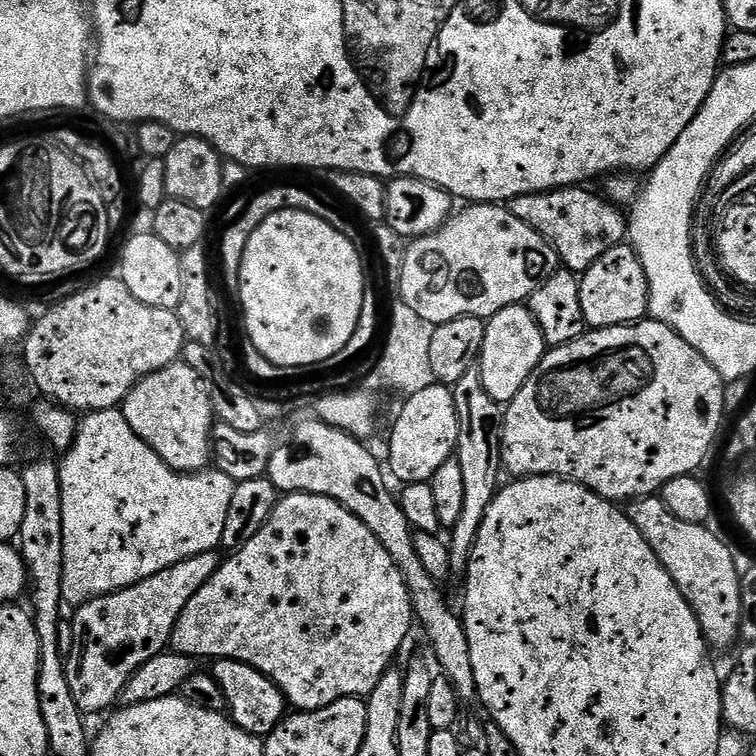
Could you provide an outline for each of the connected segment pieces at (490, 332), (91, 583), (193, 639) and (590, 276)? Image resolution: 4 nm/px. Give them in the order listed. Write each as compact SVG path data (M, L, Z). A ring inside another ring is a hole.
M524 304L506 306L506 310L498 310L498 314L487 317L486 338L482 338L482 350L478 361L486 394L490 394L490 398L494 398L494 402L501 406L509 404L514 394L518 394L518 390L526 386L526 378L534 374L545 351L542 330L532 311Z
M107 408L101 412L89 412L76 425L76 437L59 461L60 493L62 494L62 558L64 559L64 573L62 574L62 594L64 604L79 606L92 600L96 596L105 596L123 588L134 586L154 574L158 570L166 570L166 566L174 566L174 562L182 562L186 558L194 558L203 552L214 552L221 547L220 539L226 530L226 514L230 514L230 498L234 498L237 481L230 479L226 474L215 470L203 472L175 472L134 430L130 430L130 422L126 422L120 408Z
M294 492L277 499L276 508L270 514L270 518L240 548L231 553L232 556L221 563L220 568L212 577L186 602L186 610L178 618L178 622L172 631L170 648L173 652L180 652L184 656L201 658L200 656L212 656L216 660L237 660L243 664L254 666L266 678L270 678L282 690L285 701L293 704L293 709L301 712L313 712L319 708L330 706L347 696L367 697L368 693L378 686L382 674L393 667L396 655L408 636L408 631L414 628L414 617L412 615L412 603L406 590L406 582L402 578L402 570L394 566L394 558L386 554L386 546L366 530L366 526L350 510L346 510L338 502L334 502L325 496L310 494L309 492Z
M625 242L606 250L606 254L602 254L594 266L582 273L580 297L582 318L589 329L636 324L648 316L650 286L646 282L646 270L642 270L642 262L631 243Z

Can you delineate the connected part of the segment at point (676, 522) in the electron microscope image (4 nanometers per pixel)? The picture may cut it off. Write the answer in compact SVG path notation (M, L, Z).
M659 495L641 496L640 499L631 501L627 505L626 511L630 522L634 522L634 526L638 526L638 530L642 534L642 538L646 538L650 550L654 550L654 558L658 558L658 562L662 562L666 574L670 574L670 578L674 578L674 586L678 586L678 590L682 594L682 598L686 598L690 610L694 610L694 614L698 618L698 626L702 630L704 641L708 643L709 649L732 647L735 649L737 647L736 640L741 639L740 577L742 572L741 569L736 569L736 564L732 561L731 550L711 532L711 527L682 522L682 518L674 518L674 514L670 514L670 510L666 510L666 506L660 501Z

